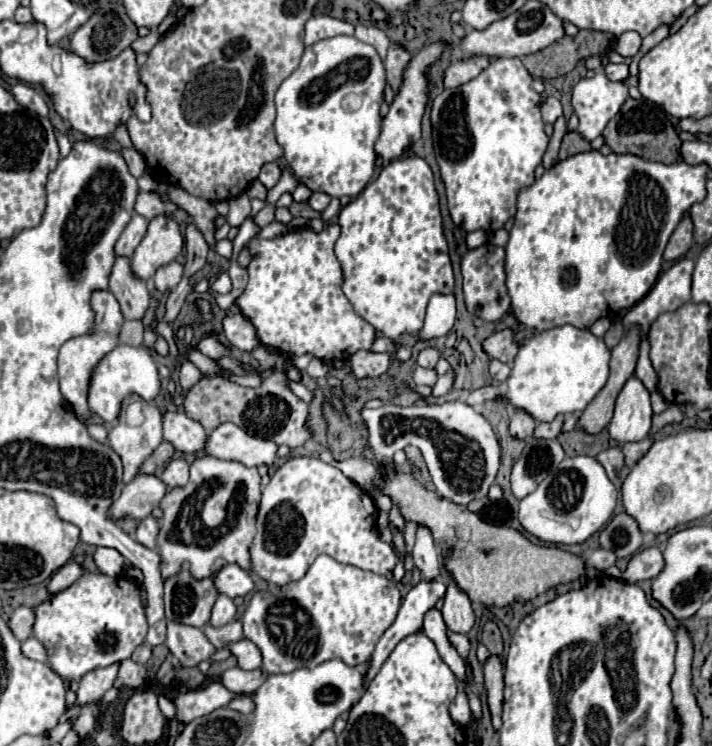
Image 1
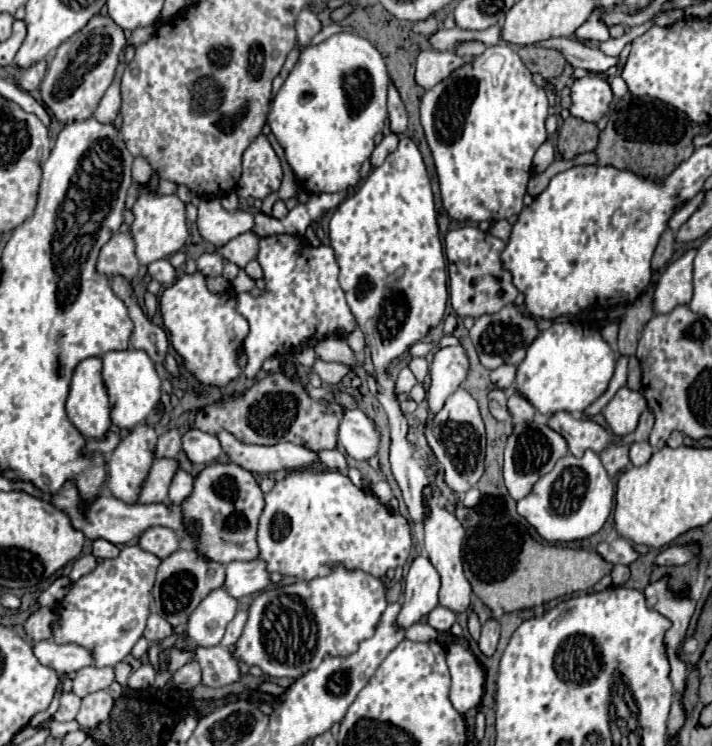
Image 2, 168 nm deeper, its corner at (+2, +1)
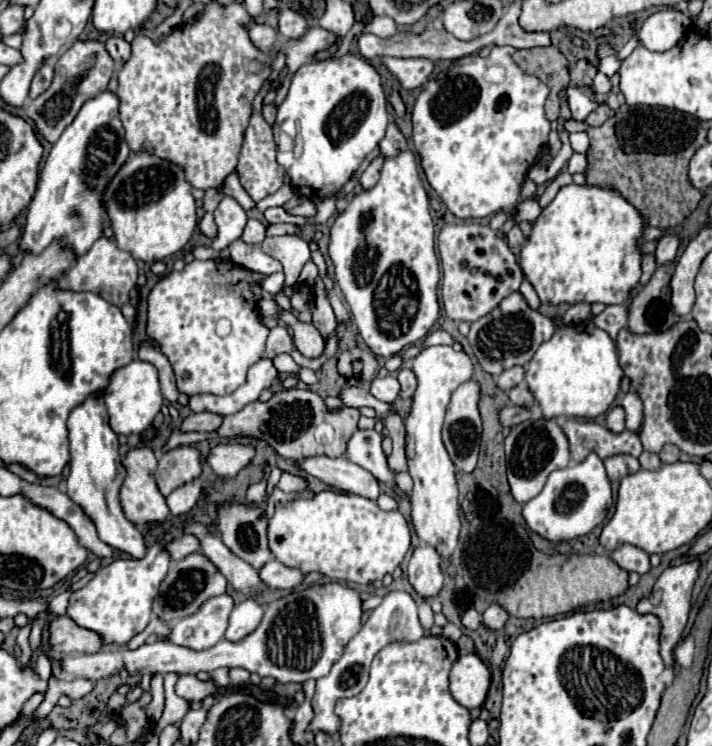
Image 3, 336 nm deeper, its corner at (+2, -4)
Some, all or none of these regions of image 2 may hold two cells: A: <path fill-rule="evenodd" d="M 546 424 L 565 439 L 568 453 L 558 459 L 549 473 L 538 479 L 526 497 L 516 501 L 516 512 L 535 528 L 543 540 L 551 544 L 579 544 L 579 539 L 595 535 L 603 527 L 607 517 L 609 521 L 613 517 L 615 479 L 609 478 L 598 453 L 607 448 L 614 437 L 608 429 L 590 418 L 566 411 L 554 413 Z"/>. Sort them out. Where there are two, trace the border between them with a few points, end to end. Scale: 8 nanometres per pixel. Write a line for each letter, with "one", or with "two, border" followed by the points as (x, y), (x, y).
A: two, border (568, 452), (579, 456), (589, 449), (597, 453)

